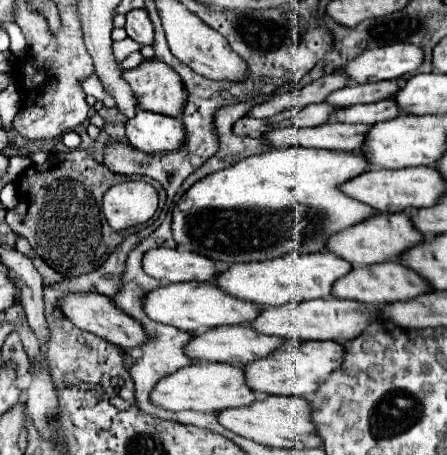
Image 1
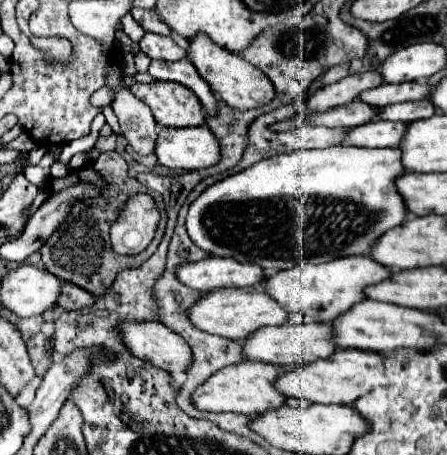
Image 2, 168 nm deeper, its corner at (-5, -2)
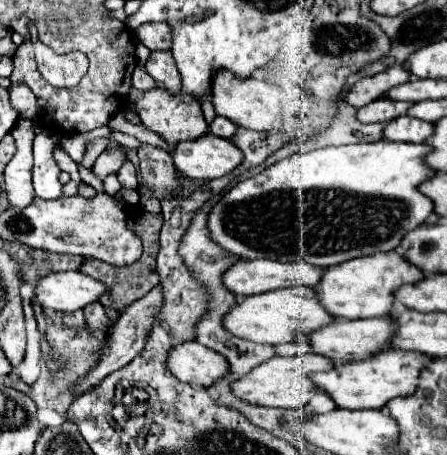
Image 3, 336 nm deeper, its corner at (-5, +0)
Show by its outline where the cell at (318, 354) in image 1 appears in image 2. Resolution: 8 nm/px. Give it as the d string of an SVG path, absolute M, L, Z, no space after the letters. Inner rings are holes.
M337 348L333 356L325 360L315 360L305 366L287 370L283 376L275 380L275 388L285 396L297 396L305 398L309 402L321 402L321 404L351 404L361 394L375 388L377 378L383 370L383 358L377 352L365 352L365 350L351 350L351 348Z

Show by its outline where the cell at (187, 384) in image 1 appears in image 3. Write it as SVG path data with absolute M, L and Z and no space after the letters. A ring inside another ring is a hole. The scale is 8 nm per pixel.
M299 354L299 356L291 356L291 358L275 356L275 358L267 360L265 364L257 366L255 370L251 370L245 378L237 380L231 388L233 388L235 396L239 396L241 400L251 402L251 404L271 406L271 408L301 408L301 406L309 404L309 400L315 394L323 392L313 384L311 374L325 372L331 368L333 368L333 362L329 362L329 358L321 358L319 354Z

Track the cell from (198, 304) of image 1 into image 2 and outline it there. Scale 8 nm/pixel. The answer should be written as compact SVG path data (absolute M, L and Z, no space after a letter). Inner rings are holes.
M247 286L247 288L217 288L205 292L193 306L189 306L187 316L195 328L229 340L243 340L245 336L263 326L281 326L287 318L287 312L271 296L259 290L261 288L255 290L255 286Z

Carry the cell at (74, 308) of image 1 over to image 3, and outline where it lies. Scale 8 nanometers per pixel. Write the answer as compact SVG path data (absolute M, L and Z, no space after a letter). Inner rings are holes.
M185 342L171 350L167 366L173 376L191 386L209 388L229 374L229 364L221 354L201 346L199 342Z

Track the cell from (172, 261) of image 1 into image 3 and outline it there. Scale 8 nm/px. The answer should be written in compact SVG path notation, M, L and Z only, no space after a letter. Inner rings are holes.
M239 260L235 262L223 276L225 286L245 298L245 296L253 296L253 294L263 294L269 290L279 290L279 288L289 288L289 286L317 286L317 282L321 280L321 274L325 272L325 268L321 266L309 266L307 262L277 262L277 260Z

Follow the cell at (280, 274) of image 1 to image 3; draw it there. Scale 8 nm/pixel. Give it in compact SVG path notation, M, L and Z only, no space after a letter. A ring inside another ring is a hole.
M397 250L393 252L377 252L371 256L355 258L349 262L343 262L339 266L327 268L321 282L317 284L315 292L321 300L321 304L335 316L335 318L347 318L347 320L359 320L359 318L375 318L375 316L387 316L393 308L395 296L393 292L403 284L415 284L423 280L425 274L417 270L403 254Z

